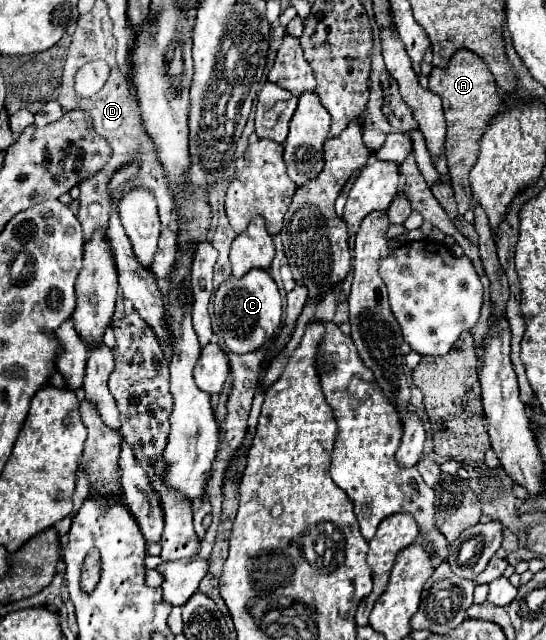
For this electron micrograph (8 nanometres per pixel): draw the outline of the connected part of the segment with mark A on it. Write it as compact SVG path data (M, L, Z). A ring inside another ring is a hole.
M461 48L451 56L447 68L431 68L429 74L429 86L431 92L435 92L445 110L447 118L447 140L445 140L445 158L449 166L451 186L455 192L455 200L459 206L459 214L465 214L471 208L471 186L469 186L469 172L477 160L479 150L479 138L483 130L487 128L487 122L491 116L499 112L499 106L503 104L503 98L497 92L495 78L491 76L487 64L475 56L475 52L467 52L467 48Z

